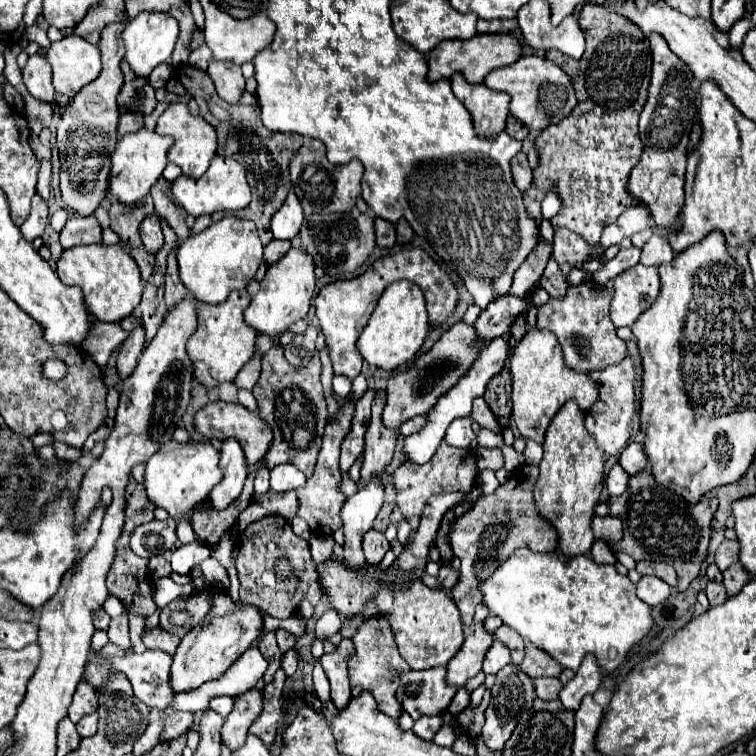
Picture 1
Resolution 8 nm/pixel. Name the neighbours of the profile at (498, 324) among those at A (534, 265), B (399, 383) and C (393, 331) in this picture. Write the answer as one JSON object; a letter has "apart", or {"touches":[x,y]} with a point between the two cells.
{"A":{"touches":[517,295]},"B":{"touches":[478,335]},"C":"apart"}

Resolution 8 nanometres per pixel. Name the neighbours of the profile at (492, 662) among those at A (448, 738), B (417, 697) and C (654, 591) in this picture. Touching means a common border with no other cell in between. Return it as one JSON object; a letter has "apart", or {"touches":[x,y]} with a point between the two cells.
{"A":"apart","B":"apart","C":"apart"}

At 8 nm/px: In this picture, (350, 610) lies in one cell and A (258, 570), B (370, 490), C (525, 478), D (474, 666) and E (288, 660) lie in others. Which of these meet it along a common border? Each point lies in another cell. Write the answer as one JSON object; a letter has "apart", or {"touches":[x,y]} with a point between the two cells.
{"A":{"touches":[316,579]},"B":{"touches":[352,568]},"C":{"touches":[457,608]},"D":{"touches":[457,651]},"E":"apart"}

